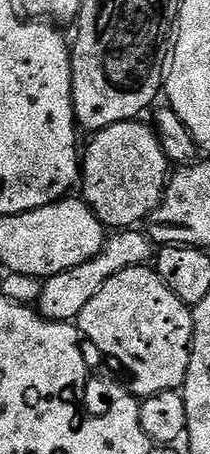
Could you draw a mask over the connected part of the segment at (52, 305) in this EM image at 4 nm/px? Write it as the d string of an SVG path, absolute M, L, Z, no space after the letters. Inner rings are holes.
M124 228L105 241L104 247L86 264L78 264L78 268L70 268L66 272L58 272L58 276L43 279L40 288L38 313L41 318L48 318L52 322L75 323L80 317L82 308L94 300L94 295L110 276L118 276L126 268L134 268L151 263L154 258L154 243L147 233L136 228Z

